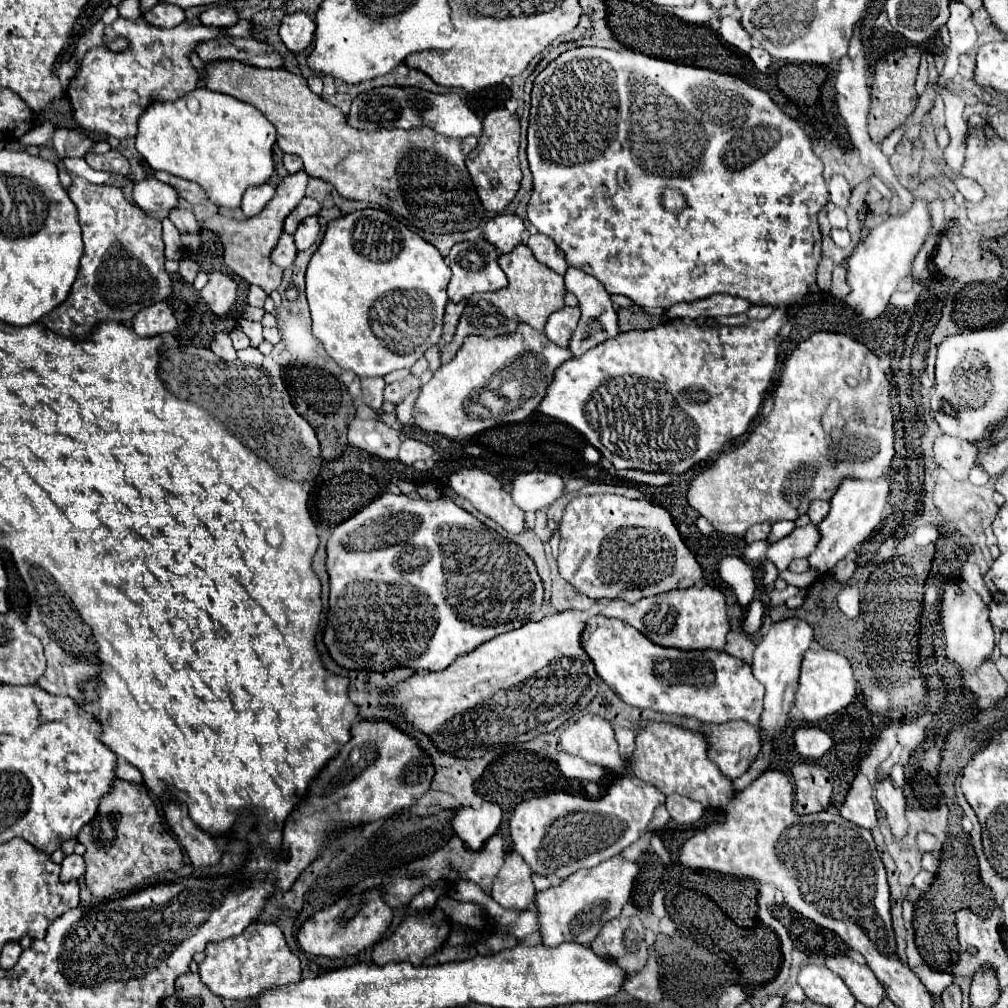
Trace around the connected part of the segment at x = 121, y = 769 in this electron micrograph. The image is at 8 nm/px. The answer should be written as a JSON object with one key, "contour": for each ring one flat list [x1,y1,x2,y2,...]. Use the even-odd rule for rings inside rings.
{"contour":[[117,762,117,776,121,778,121,780,127,780,127,782,135,782,135,784,143,784,143,778,141,778,141,772,135,768,135,766,131,766,131,764,127,764,127,762]]}

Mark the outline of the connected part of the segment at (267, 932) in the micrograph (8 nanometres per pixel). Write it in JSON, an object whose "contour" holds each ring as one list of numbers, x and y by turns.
{"contour":[[251,924,239,936,227,938,205,948,205,960,199,964,199,976,219,998,247,1000,269,986,285,986,301,980,301,962,287,948,277,924]]}

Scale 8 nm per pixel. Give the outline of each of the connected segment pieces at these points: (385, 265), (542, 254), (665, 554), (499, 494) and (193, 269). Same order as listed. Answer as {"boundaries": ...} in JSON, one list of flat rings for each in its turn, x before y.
{"boundaries":[[[365,208,343,214,327,224,323,240,307,268,307,300,313,334,341,368,351,370,361,378,385,376,399,368,411,368,425,350,441,338,443,310,449,300,445,294,449,278,451,270,439,250,403,226,389,212]],[[533,234,533,236,529,236,527,246,533,252,535,260,539,260,545,266,549,266,557,274,565,274,567,262,563,258,563,252,555,246,555,242,551,238,547,238,545,234]],[[593,494,573,498,559,524,559,574,581,594,589,598,623,598,635,602,643,596,655,596,673,588,687,588,701,582,701,566,693,552,681,540,671,514,659,504,647,500,631,500,615,494]],[[461,468,449,476,449,486,459,498,467,498,479,512,493,518,507,532,523,530,523,510,513,502,501,480,479,468]],[[183,258,179,264,181,264,179,274,183,276,183,280,189,282,189,284,193,284,193,280,195,280,195,276,199,272,199,264,195,260,191,260,191,258]]]}

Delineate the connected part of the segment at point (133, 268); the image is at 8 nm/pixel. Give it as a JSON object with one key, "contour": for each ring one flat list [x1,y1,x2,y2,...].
{"contour":[[73,178,69,196,79,210,85,250,69,296,41,322,59,336,87,338,101,322,125,322,139,310,159,300,167,300,173,288,171,278,165,272,165,244,159,220,149,218,139,206,129,202,117,186,91,184,85,178]]}

